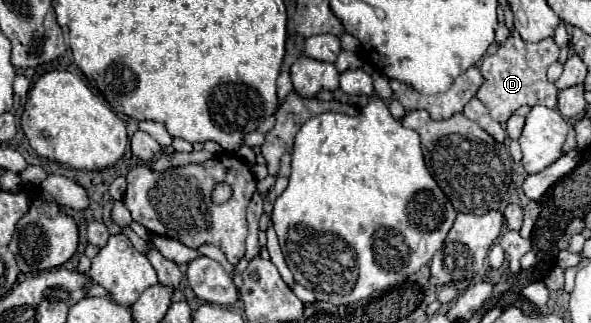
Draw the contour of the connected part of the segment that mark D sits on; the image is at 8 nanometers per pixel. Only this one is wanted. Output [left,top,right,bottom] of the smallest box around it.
[477,34,559,124]

